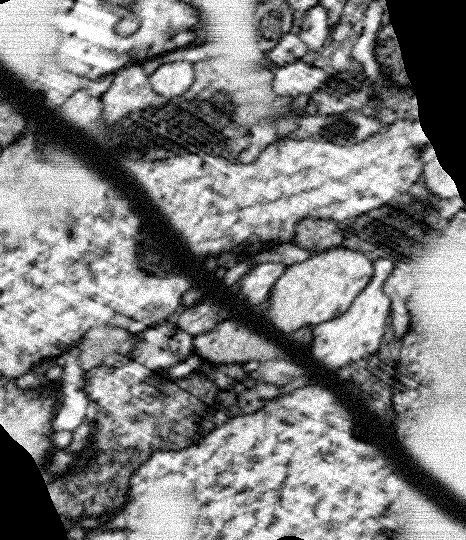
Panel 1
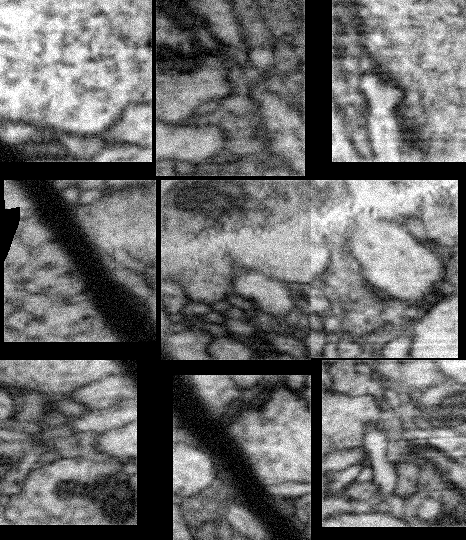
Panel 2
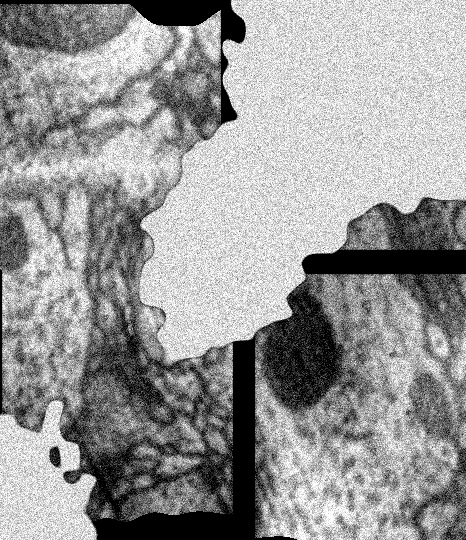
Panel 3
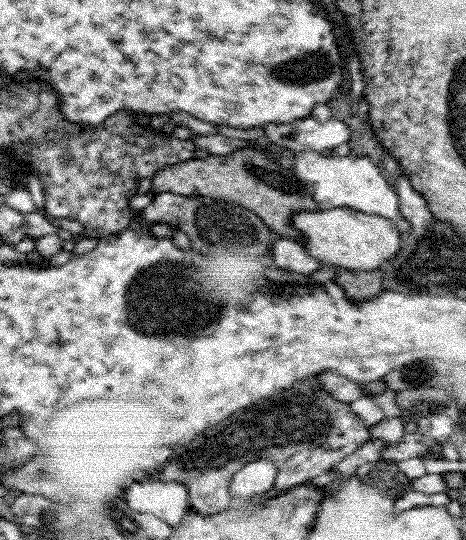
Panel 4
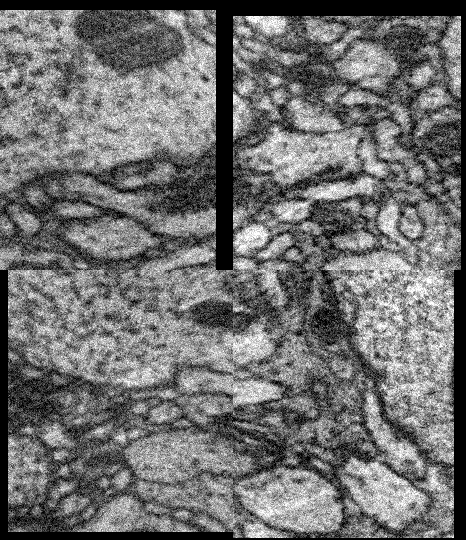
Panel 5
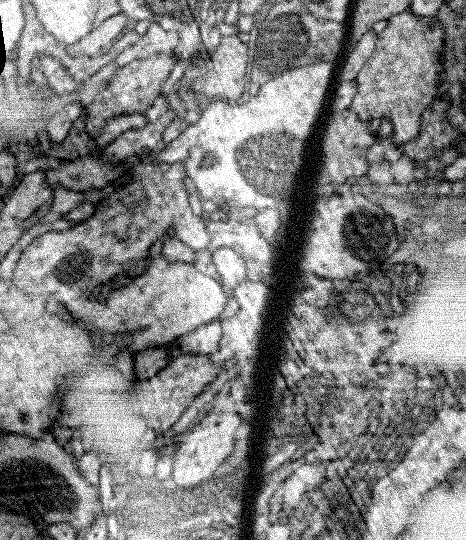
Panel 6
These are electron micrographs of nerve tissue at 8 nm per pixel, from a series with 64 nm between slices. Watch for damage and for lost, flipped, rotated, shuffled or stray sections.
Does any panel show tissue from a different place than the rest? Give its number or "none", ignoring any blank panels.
6

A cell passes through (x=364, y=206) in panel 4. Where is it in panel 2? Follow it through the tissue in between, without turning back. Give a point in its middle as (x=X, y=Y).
(x=389, y=258)

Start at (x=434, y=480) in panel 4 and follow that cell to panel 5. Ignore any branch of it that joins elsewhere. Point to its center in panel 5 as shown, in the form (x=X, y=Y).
(x=355, y=242)

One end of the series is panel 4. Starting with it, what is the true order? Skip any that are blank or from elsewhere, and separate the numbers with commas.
4, 1, 3, 5, 2

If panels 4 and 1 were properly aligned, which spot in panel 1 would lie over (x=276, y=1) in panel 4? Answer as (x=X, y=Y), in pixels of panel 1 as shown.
(x=389, y=499)

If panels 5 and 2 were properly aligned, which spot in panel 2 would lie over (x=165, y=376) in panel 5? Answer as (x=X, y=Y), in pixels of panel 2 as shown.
(x=126, y=117)

